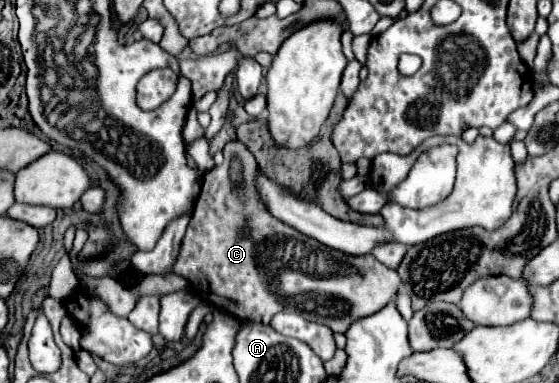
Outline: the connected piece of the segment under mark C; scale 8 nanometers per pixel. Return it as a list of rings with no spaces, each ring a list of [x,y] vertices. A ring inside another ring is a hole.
[[[241,165],[241,181],[245,181],[245,191],[253,193],[247,195],[245,191],[239,191],[239,185],[231,181],[229,167],[215,167],[203,175],[203,185],[199,199],[195,203],[193,217],[187,225],[187,233],[181,243],[179,259],[173,267],[177,275],[187,277],[193,288],[204,301],[225,309],[227,313],[235,315],[241,321],[251,323],[269,323],[271,317],[279,311],[291,311],[301,315],[307,321],[321,323],[331,327],[335,333],[345,333],[349,325],[357,319],[369,317],[377,311],[381,311],[385,305],[393,303],[397,299],[401,277],[395,269],[385,267],[379,263],[373,255],[347,255],[343,251],[325,247],[323,243],[299,233],[297,229],[281,223],[279,219],[271,217],[267,209],[257,201],[253,177],[259,171],[259,167],[243,167]],[[257,221],[257,233],[247,233],[255,227]]]

